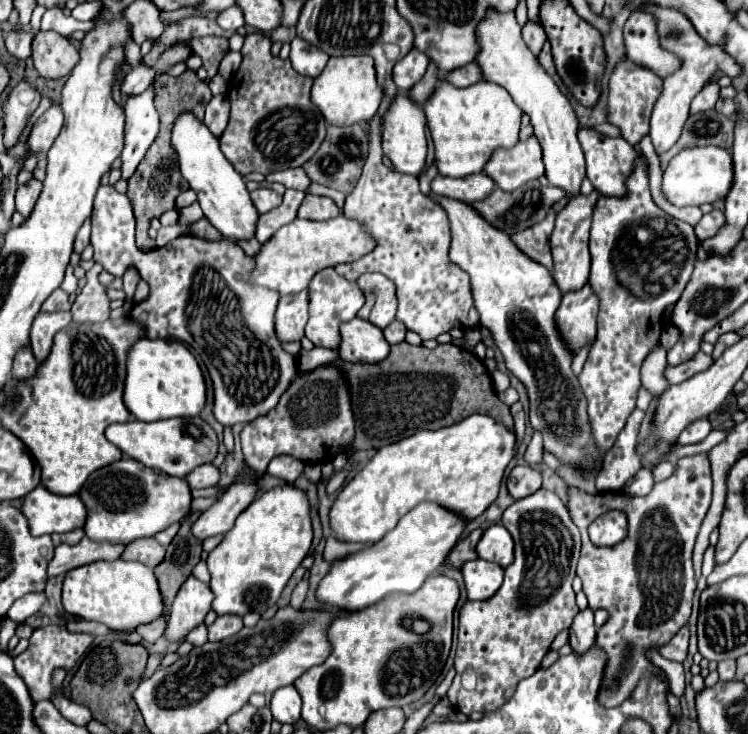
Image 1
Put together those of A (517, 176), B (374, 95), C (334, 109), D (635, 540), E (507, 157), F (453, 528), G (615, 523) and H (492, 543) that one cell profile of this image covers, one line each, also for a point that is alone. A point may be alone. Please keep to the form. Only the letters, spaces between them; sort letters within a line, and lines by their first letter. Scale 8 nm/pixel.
A E
B C
D
F
G
H

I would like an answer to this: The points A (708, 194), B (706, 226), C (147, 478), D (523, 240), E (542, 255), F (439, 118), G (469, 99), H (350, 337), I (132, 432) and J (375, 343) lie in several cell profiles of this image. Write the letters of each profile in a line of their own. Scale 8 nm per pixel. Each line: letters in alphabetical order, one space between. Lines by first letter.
A
B
C
D E
F G
H J
I

